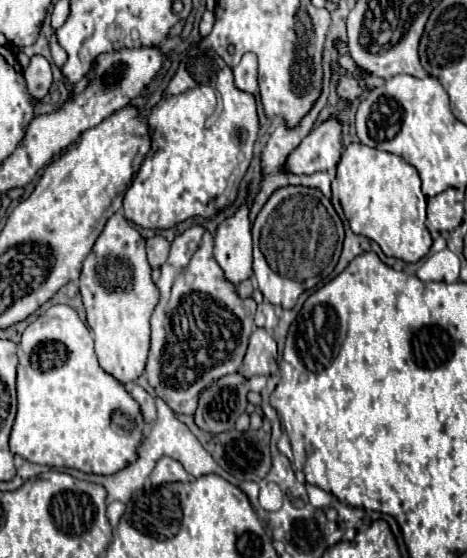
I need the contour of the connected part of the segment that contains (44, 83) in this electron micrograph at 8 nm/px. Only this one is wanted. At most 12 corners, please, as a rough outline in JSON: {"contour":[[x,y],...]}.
{"contour":[[34,55],[24,69],[30,97],[42,101],[52,85],[50,63]]}

